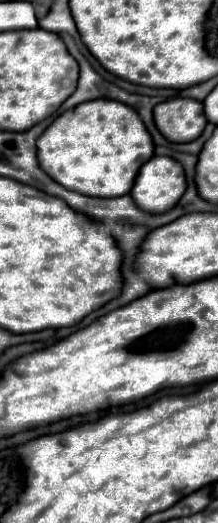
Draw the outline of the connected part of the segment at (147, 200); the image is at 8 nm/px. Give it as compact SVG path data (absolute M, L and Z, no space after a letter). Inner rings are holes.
M153 157L139 169L139 175L129 195L141 211L161 215L177 205L183 191L183 167L171 157Z

